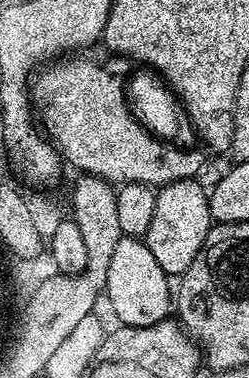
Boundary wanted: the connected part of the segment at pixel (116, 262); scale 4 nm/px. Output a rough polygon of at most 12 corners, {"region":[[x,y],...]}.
{"region":[[122,238],[104,295],[126,328],[171,312],[170,277],[141,238]]}

